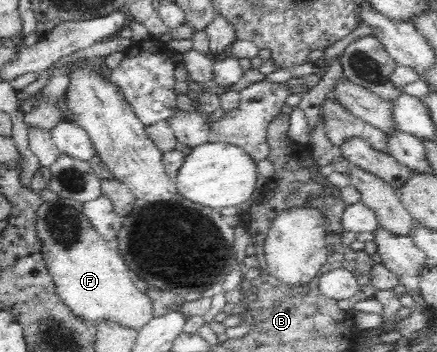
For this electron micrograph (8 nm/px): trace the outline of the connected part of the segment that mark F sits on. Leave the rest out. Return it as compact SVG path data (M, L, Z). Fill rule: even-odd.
M61 197L51 202L42 201L36 215L38 218L36 231L42 244L44 263L53 277L56 293L75 315L93 324L107 319L137 330L154 317L152 301L146 293L139 291L137 284L133 282L133 274L115 245L101 237L101 234L83 214L82 202Z

